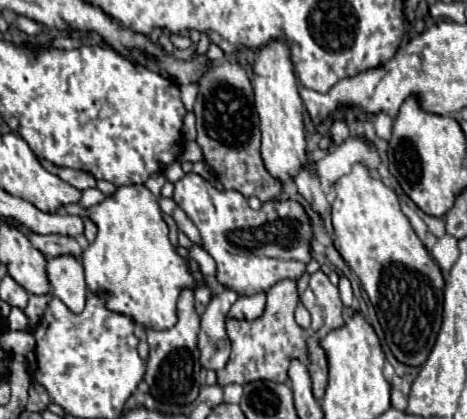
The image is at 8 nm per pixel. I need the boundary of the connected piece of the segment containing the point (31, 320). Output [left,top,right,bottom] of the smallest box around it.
[24,293,54,331]

